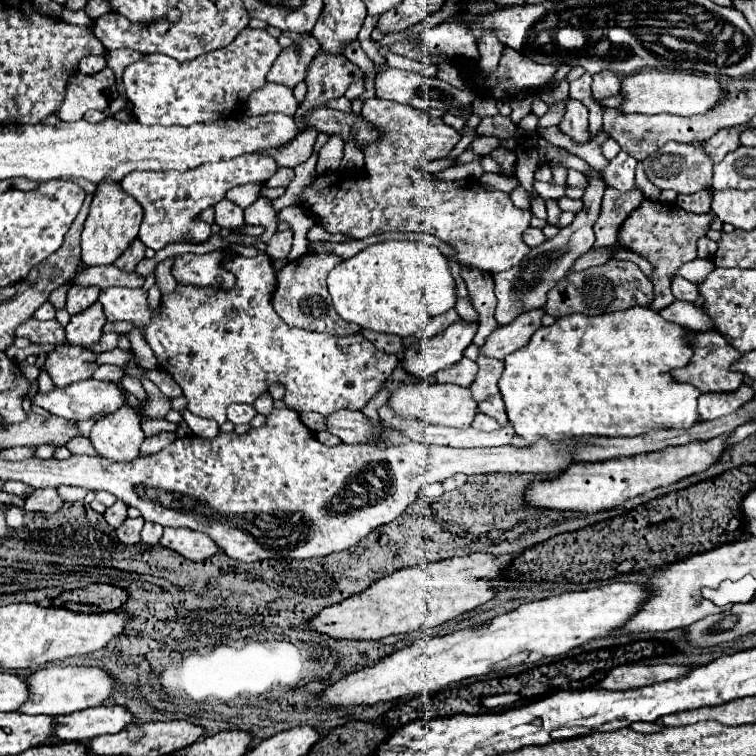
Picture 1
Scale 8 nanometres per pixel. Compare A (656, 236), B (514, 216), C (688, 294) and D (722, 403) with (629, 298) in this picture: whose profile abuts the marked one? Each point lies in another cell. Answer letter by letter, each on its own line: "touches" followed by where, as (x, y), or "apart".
A: touches (652, 291)
B: apart
C: apart
D: apart

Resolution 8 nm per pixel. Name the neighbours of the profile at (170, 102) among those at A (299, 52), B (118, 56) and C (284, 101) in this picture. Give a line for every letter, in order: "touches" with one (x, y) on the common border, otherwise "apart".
A: touches (272, 64)
B: touches (123, 72)
C: touches (252, 92)

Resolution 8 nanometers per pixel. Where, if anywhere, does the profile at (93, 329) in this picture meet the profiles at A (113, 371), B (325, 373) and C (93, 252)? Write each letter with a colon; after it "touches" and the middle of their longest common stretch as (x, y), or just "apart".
A: apart
B: touches (102, 309)
C: apart

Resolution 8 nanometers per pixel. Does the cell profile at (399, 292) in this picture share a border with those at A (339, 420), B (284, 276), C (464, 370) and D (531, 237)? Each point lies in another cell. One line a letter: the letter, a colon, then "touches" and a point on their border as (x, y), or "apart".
A: apart
B: touches (331, 298)
C: apart
D: apart

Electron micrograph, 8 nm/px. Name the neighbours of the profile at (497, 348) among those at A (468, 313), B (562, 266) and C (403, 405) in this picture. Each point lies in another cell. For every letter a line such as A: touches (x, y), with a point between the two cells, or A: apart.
A: apart
B: touches (520, 314)
C: apart

